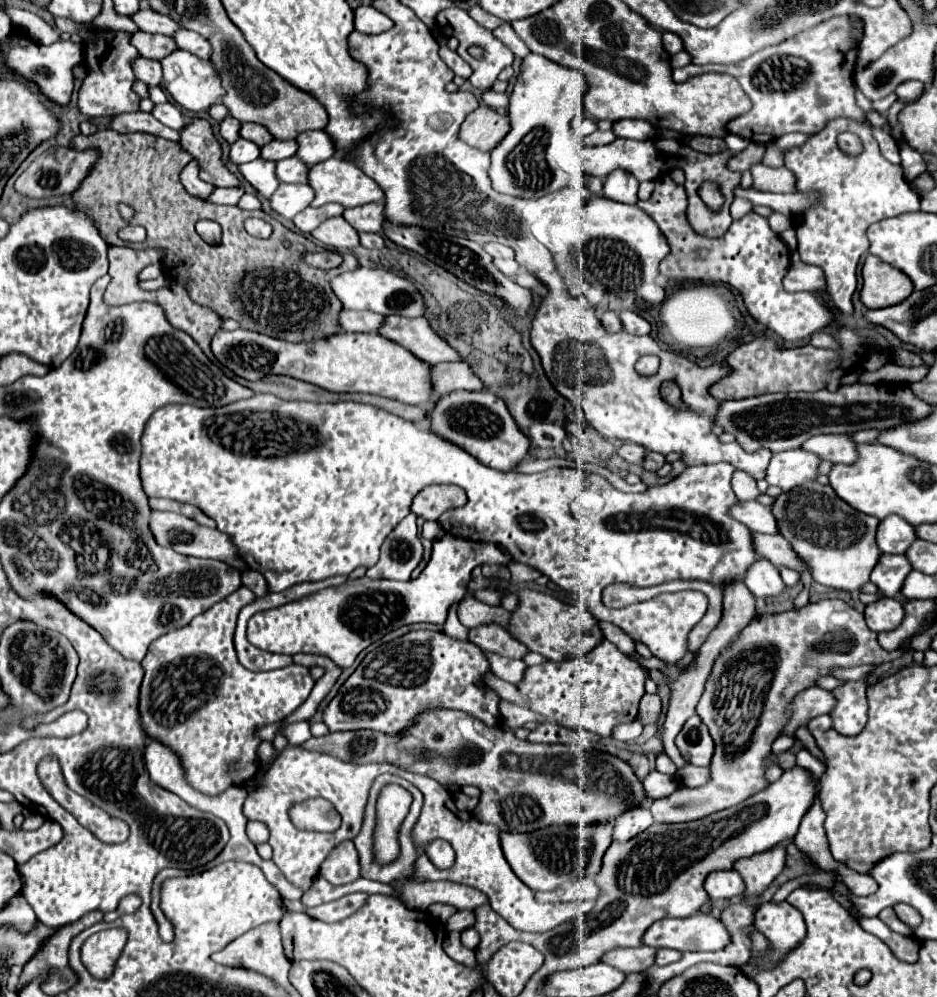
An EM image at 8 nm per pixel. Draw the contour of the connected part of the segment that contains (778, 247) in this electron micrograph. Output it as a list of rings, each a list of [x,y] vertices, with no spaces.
[[[669,175],[655,181],[655,191],[647,201],[637,203],[667,237],[671,253],[661,261],[659,271],[673,281],[703,281],[703,283],[729,283],[743,293],[747,311],[755,321],[783,337],[785,341],[799,341],[815,331],[833,325],[839,317],[839,309],[831,309],[821,293],[801,291],[787,293],[783,289],[783,277],[787,273],[787,247],[777,233],[771,231],[767,219],[757,213],[747,213],[739,221],[733,221],[723,237],[707,239],[697,235],[685,219],[687,195]]]

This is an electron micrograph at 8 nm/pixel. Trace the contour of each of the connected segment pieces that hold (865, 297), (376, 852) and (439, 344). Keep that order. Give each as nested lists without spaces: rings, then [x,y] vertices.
[[[867,255],[861,275],[863,275],[861,303],[867,309],[895,305],[907,299],[913,291],[911,279],[907,279],[901,271],[889,267],[875,255]]]
[[[385,785],[377,799],[377,821],[373,831],[373,859],[379,865],[393,863],[399,853],[399,827],[411,807],[411,793],[399,785]]]
[[[387,315],[379,327],[379,335],[411,351],[417,359],[429,365],[441,361],[455,361],[459,355],[429,327],[425,317],[401,317]]]

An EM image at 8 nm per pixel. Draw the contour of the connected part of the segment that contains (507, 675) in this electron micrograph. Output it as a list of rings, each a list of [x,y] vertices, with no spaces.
[[[483,651],[483,653],[487,657],[487,661],[489,661],[491,671],[497,677],[501,677],[501,679],[513,683],[513,685],[517,685],[523,679],[523,669],[527,669],[527,665],[523,661],[519,661],[519,659],[507,659],[507,657],[489,653],[489,651]]]

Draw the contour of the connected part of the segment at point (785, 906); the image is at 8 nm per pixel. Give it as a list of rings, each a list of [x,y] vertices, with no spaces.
[[[763,903],[755,915],[755,927],[769,941],[769,949],[755,957],[755,963],[763,969],[783,961],[806,936],[802,913],[789,903]]]

